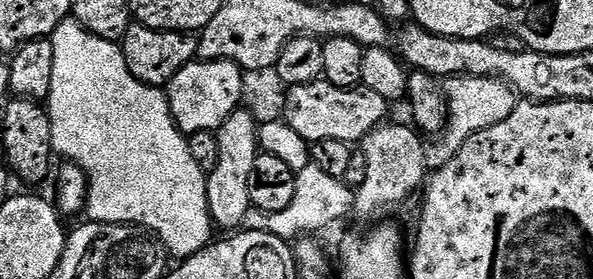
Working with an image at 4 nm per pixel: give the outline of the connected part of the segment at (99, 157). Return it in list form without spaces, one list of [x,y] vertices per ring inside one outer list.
[[[69,18],[61,22],[58,30],[54,30],[50,37],[54,46],[54,78],[50,82],[50,94],[46,101],[48,117],[50,118],[50,134],[52,146],[57,157],[76,164],[82,169],[88,178],[88,199],[86,212],[97,224],[130,224],[138,228],[147,228],[153,236],[164,243],[173,257],[187,258],[198,254],[203,248],[213,243],[214,225],[212,215],[208,209],[208,178],[206,173],[194,162],[194,158],[188,153],[188,141],[185,133],[176,127],[172,121],[172,115],[168,109],[168,97],[161,89],[151,88],[148,84],[138,82],[134,74],[126,66],[124,49],[119,43],[98,38],[92,32],[87,32],[75,19]]]

